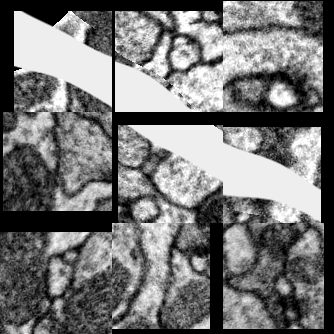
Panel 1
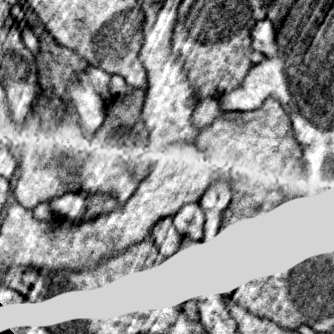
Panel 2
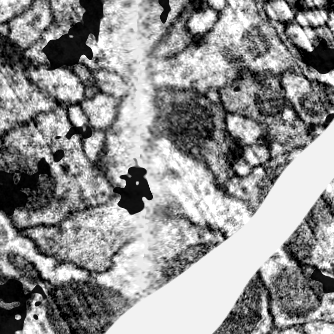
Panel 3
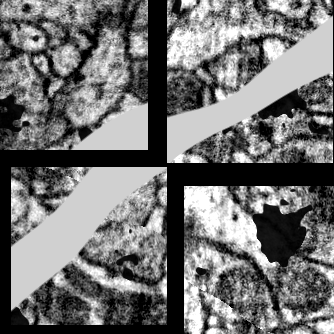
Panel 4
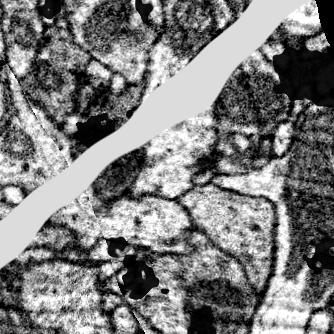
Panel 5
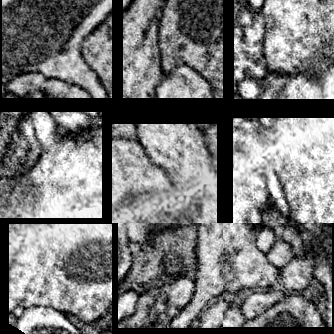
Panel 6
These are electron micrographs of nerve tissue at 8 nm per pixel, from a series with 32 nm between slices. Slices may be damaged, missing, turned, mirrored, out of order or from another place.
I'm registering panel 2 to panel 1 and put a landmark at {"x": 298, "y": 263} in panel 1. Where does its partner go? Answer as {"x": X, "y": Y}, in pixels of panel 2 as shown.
{"x": 24, "y": 72}

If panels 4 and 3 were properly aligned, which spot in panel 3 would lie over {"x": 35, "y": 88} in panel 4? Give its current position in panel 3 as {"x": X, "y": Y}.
{"x": 73, "y": 145}

